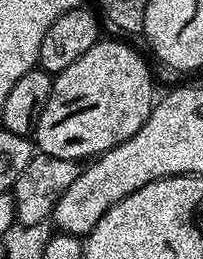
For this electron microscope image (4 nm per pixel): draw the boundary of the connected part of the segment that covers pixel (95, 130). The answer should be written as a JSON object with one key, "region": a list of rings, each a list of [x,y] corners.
{"region":[[[101,38],[78,62],[55,73],[50,102],[36,123],[35,147],[45,156],[91,161],[136,134],[155,100],[152,76],[143,58],[128,44]]]}

